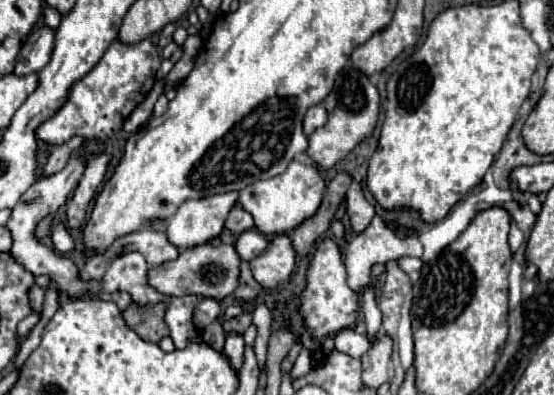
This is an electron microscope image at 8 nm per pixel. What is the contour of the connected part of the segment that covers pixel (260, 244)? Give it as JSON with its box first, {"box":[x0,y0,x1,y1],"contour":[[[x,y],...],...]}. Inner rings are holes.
{"box":[235,230,269,260],"contour":[[[247,230],[239,234],[235,242],[235,248],[243,260],[253,260],[257,254],[265,252],[267,246],[269,246],[269,238],[265,238],[257,230]]]}

